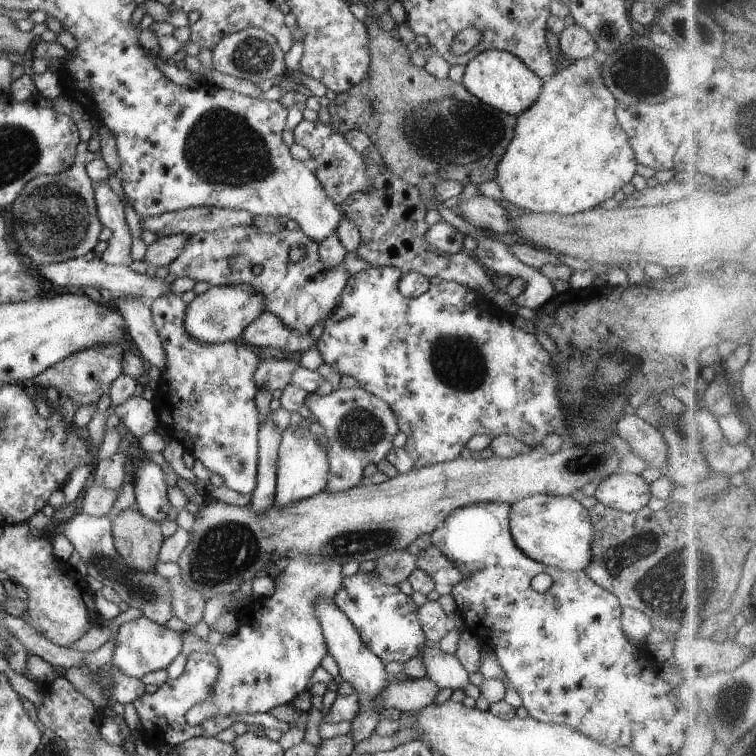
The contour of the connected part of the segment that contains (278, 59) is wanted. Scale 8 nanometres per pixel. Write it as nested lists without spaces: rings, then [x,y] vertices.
[[[247,27],[238,33],[222,38],[211,51],[214,69],[240,80],[249,80],[257,84],[265,79],[288,75],[284,52],[270,34],[257,27]]]

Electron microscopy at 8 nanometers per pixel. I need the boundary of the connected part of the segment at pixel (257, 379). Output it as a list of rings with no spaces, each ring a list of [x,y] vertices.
[[[270,358],[262,360],[253,375],[253,382],[257,389],[273,393],[277,389],[284,389],[290,384],[292,372],[301,365],[297,360],[285,358]]]

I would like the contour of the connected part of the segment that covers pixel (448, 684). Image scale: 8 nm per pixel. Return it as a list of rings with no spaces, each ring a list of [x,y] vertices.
[[[427,640],[422,656],[427,673],[426,678],[432,680],[440,689],[450,688],[455,691],[469,684],[469,673],[454,655],[442,652],[438,644]]]

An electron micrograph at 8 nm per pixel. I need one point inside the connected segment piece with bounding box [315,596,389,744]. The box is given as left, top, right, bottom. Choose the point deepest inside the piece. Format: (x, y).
(366, 672)

